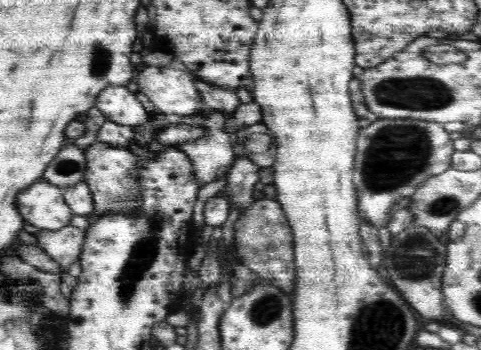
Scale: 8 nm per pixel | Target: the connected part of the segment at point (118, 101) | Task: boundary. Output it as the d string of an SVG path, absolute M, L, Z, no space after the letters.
M108 87L94 104L109 121L131 128L145 124L150 118L136 94L127 87Z

